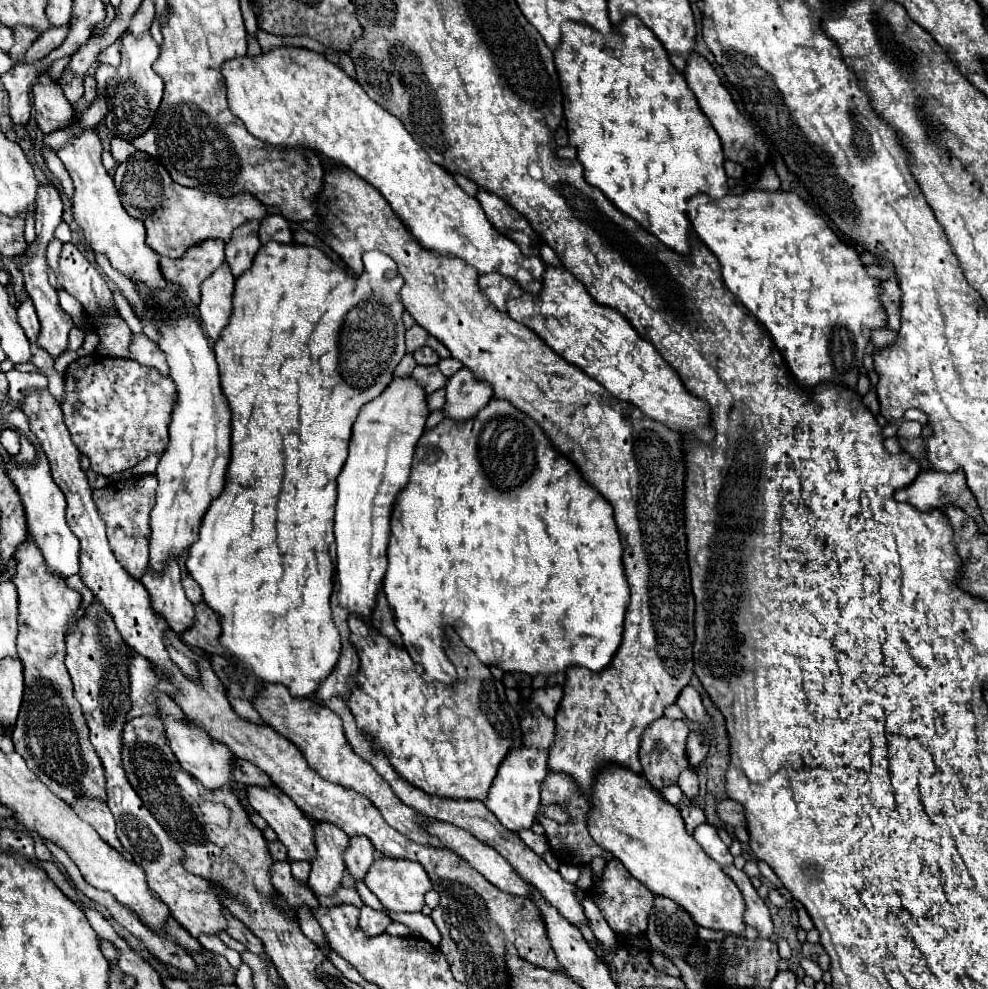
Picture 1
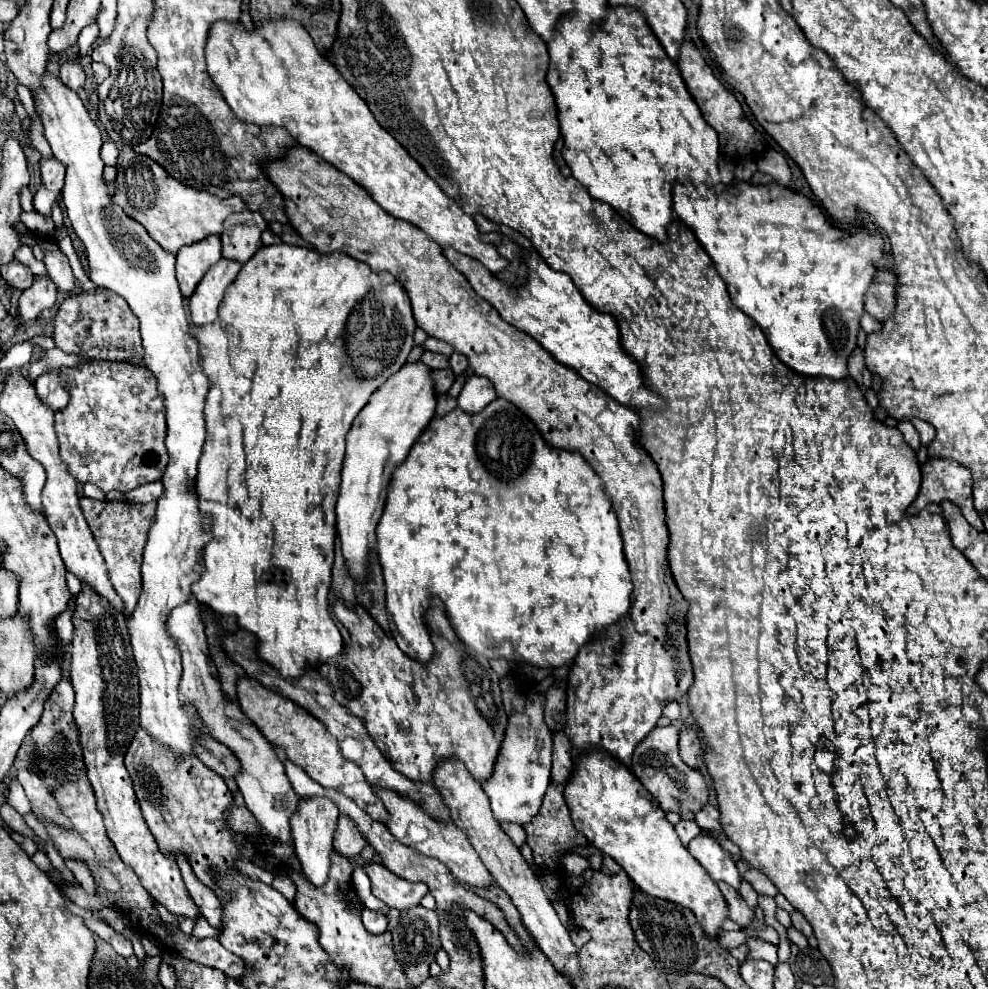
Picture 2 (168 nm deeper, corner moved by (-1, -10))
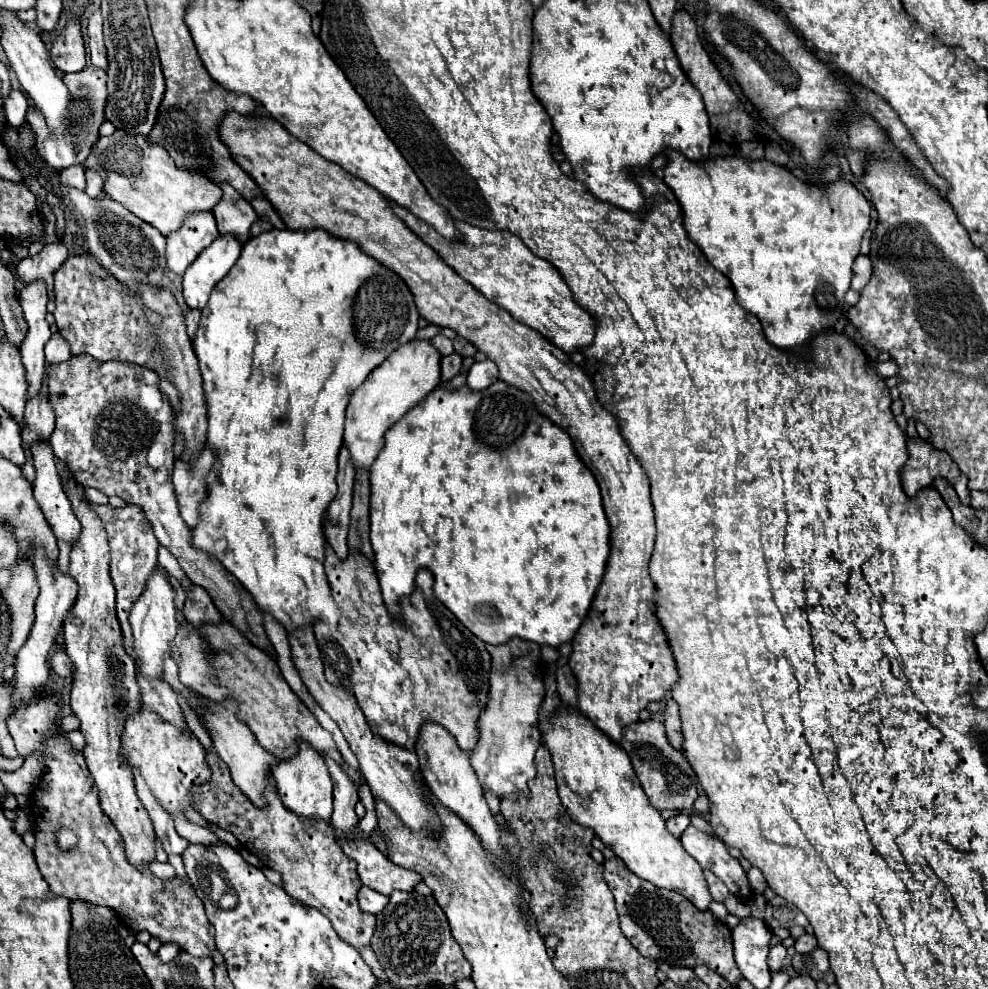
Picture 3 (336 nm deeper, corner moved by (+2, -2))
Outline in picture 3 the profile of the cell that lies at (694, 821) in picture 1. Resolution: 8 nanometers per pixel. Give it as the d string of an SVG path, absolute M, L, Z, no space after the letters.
M676 815L676 817L670 817L670 819L666 821L666 829L668 829L674 837L680 837L682 831L684 831L688 825L690 825L688 815Z

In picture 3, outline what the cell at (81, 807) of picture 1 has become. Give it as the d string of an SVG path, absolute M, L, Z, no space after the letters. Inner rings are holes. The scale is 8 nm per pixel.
M40 693L28 705L16 707L16 711L12 711L12 715L6 719L6 727L22 757L28 757L30 753L44 753L44 775L34 789L36 803L42 807L42 811L38 811L40 817L34 817L34 857L40 873L50 885L50 891L70 901L82 899L114 909L118 917L134 931L146 929L162 943L176 941L190 955L212 957L216 945L208 935L210 923L194 889L180 877L172 877L170 881L162 883L146 865L138 867L128 863L124 841L100 807L98 791L82 751L76 751L68 743L66 733L58 733L60 711L60 695L52 693L50 697L42 697ZM62 827L74 831L78 837L76 847L70 851L62 851L56 841L56 835Z

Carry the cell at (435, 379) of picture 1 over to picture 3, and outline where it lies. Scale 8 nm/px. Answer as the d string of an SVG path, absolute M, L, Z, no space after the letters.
M458 353L442 357L442 381L450 381L454 375L460 373L460 369L462 369L462 357Z

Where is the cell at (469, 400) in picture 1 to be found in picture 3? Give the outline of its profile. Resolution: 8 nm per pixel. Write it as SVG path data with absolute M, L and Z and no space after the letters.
M490 359L476 361L468 371L468 387L470 389L480 391L480 389L486 389L488 385L492 385L494 381L498 381L498 367Z

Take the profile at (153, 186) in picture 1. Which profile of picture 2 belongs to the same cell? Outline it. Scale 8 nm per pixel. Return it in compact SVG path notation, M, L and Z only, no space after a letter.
M133 149L121 151L117 159L117 171L113 203L119 205L131 219L141 223L147 233L173 255L177 255L183 245L193 245L209 235L221 235L223 221L229 215L247 209L239 195L233 195L231 199L219 199L211 193L185 187L177 179L171 179L171 175L153 163L153 159L135 155Z

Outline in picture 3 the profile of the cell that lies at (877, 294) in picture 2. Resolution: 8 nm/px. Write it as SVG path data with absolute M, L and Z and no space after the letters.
M858 255L854 261L854 275L852 275L852 289L854 291L862 291L864 285L870 281L872 277L872 261L866 255Z

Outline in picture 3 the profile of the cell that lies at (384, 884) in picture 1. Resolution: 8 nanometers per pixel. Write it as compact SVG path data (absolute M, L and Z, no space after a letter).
M362 835L356 837L338 837L338 845L344 855L358 863L358 875L362 885L390 895L392 891L412 891L422 879L416 871L394 865L384 853L376 849L376 845Z

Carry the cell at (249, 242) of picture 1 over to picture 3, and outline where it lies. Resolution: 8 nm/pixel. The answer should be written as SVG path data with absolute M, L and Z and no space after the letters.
M218 183L222 189L222 199L218 201L216 209L212 209L218 231L222 235L232 233L238 239L246 241L250 237L250 225L256 221L256 213L252 211L252 205L230 187L230 183Z

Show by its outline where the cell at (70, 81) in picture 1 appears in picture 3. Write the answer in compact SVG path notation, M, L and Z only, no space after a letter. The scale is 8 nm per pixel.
M80 17L70 19L64 31L54 39L52 49L50 49L50 59L54 67L62 73L82 71L82 67L86 65L86 47L82 39Z

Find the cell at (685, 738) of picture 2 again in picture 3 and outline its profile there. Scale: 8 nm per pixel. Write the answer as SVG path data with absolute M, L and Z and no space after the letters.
M666 697L666 705L664 705L664 725L666 725L666 737L670 741L672 747L682 749L682 721L678 715L678 707L676 701L672 697Z

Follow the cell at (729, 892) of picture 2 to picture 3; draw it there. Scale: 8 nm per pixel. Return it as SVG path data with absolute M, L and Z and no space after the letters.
M704 871L704 877L706 877L706 883L708 883L708 889L710 889L710 895L712 895L712 899L714 901L724 901L724 897L726 895L730 895L728 893L728 887L712 873L712 871Z

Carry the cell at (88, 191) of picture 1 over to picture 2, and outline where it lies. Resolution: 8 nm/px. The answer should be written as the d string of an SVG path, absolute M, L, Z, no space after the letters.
M47 73L43 77L43 91L33 99L45 127L45 137L53 149L53 157L67 169L61 197L67 217L87 249L89 279L95 285L121 295L139 317L145 349L143 365L157 377L157 387L165 397L165 445L169 451L169 465L161 477L165 491L157 499L155 521L149 529L143 553L143 591L127 625L139 669L141 727L157 743L169 747L179 759L187 759L195 755L195 745L199 743L195 733L201 731L203 721L195 707L183 703L179 697L181 659L179 651L175 651L175 643L171 643L171 635L167 635L165 621L173 607L189 599L191 583L201 577L205 543L211 541L211 515L201 513L195 489L197 465L207 439L203 409L211 381L201 367L203 357L199 353L199 341L189 331L183 295L175 279L175 257L167 255L167 251L163 251L143 231L143 227L139 227L139 223L127 219L125 211L111 201L109 187L103 181L105 163L99 157L103 143L101 131L89 117L81 97Z

